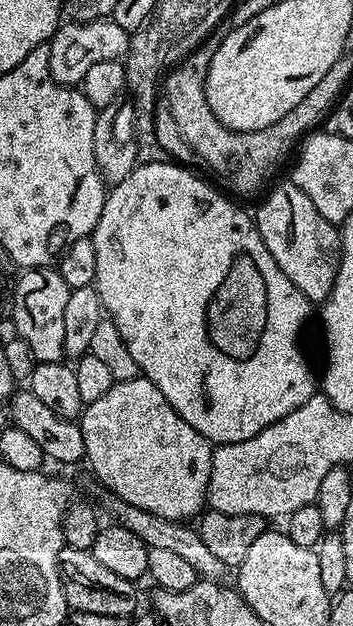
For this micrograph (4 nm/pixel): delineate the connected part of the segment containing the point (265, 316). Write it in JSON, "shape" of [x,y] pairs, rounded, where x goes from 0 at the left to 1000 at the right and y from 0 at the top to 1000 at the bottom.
{"shape":[[[473,259],[467,262],[394,260],[351,284],[351,291],[320,296],[303,305],[295,335],[272,355],[261,382],[272,399],[272,438],[263,458],[278,462],[278,473],[289,479],[297,503],[320,511],[329,527],[340,527],[340,540],[351,540],[351,553],[363,553],[363,565],[385,572],[394,596],[476,636],[476,649],[544,681],[544,687],[564,690],[575,700],[595,704],[598,711],[626,712],[657,706],[691,706],[737,687],[793,674],[827,655],[861,649],[873,636],[895,629],[890,620],[890,594],[844,551],[844,535],[878,505],[884,482],[816,450],[816,438],[782,425],[782,412],[759,406],[759,393],[748,393],[748,380],[737,380],[731,359],[720,356],[717,343],[660,326],[649,312],[615,307],[595,294],[581,294],[561,281],[547,281],[527,268],[513,268],[513,260]]]}

